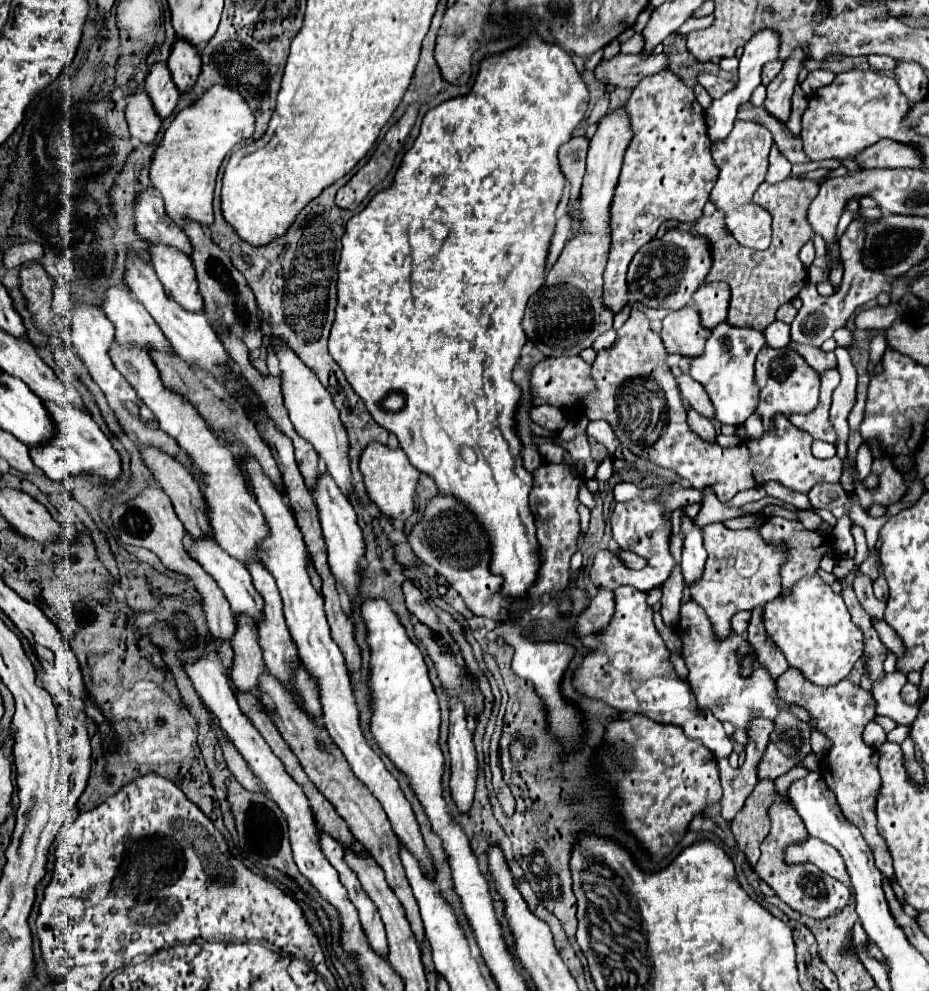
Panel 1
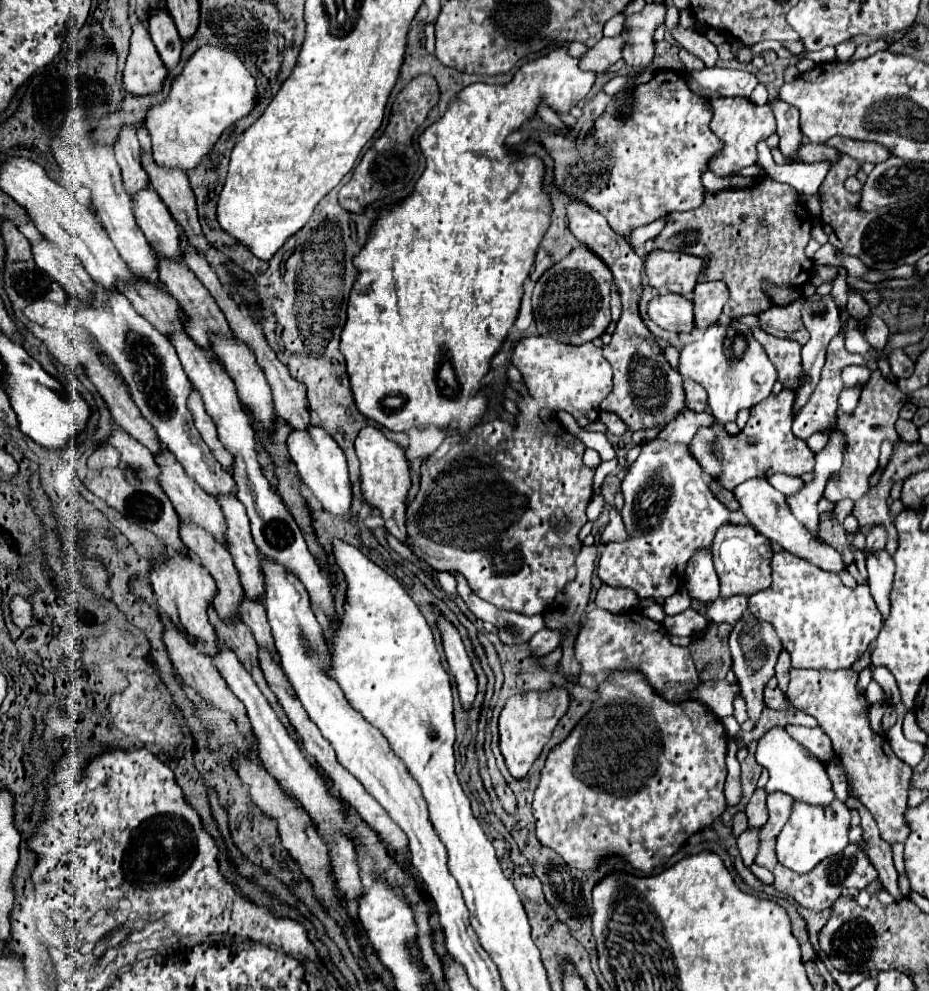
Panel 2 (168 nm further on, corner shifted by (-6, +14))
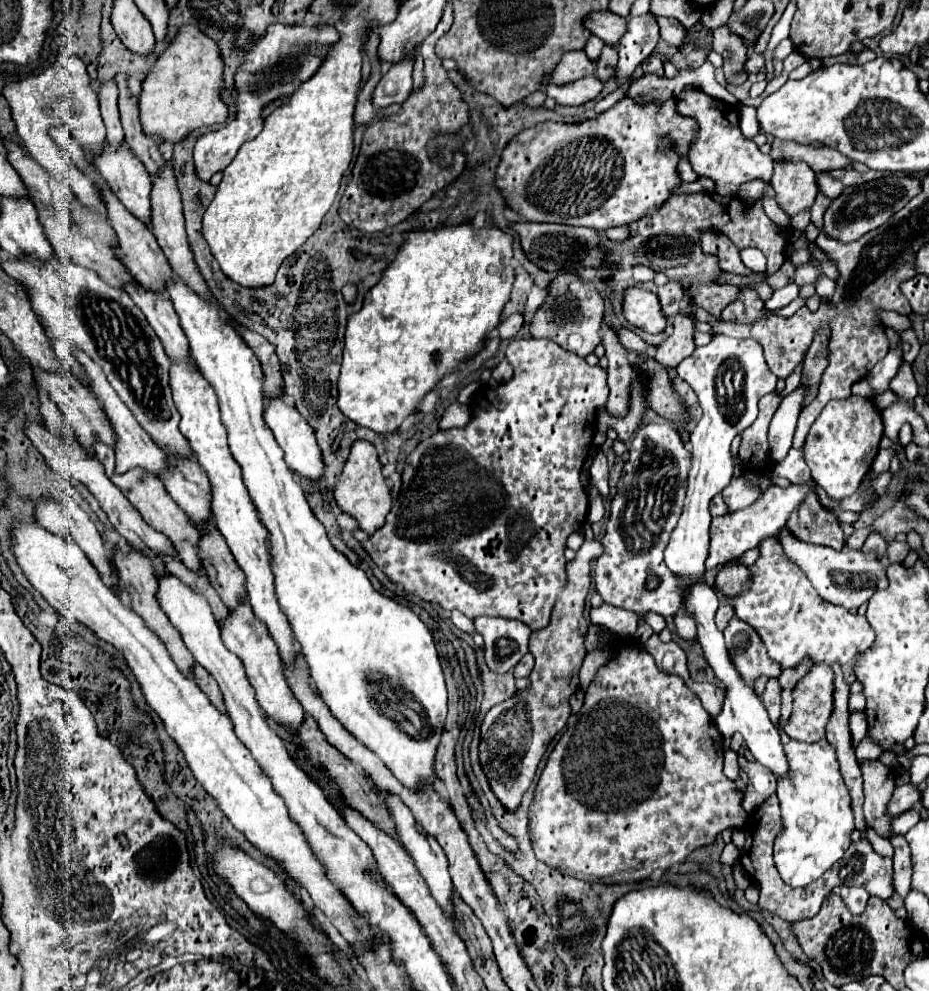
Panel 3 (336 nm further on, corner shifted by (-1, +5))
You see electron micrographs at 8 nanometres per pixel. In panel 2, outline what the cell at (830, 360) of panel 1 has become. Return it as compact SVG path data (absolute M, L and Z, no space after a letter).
M804 297L792 301L790 305L784 305L784 307L772 305L766 311L758 313L760 329L770 333L770 335L774 335L774 337L792 339L792 341L798 341L800 345L806 345L808 339L810 339L810 333L802 323L800 307L796 307L802 301L804 301Z

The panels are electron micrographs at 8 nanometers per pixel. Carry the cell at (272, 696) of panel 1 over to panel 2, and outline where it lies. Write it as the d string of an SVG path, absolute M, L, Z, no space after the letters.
M244 597L244 603L240 603L238 609L240 609L240 619L244 623L248 623L248 627L252 629L258 647L264 647L264 649L270 649L270 651L276 653L276 647L274 647L274 641L272 641L272 631L270 631L270 625L266 621L264 605Z

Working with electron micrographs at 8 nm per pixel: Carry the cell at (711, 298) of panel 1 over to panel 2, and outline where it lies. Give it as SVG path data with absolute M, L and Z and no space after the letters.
M722 281L698 283L694 287L692 305L694 305L694 327L704 329L718 321L724 303L728 301L728 289Z

